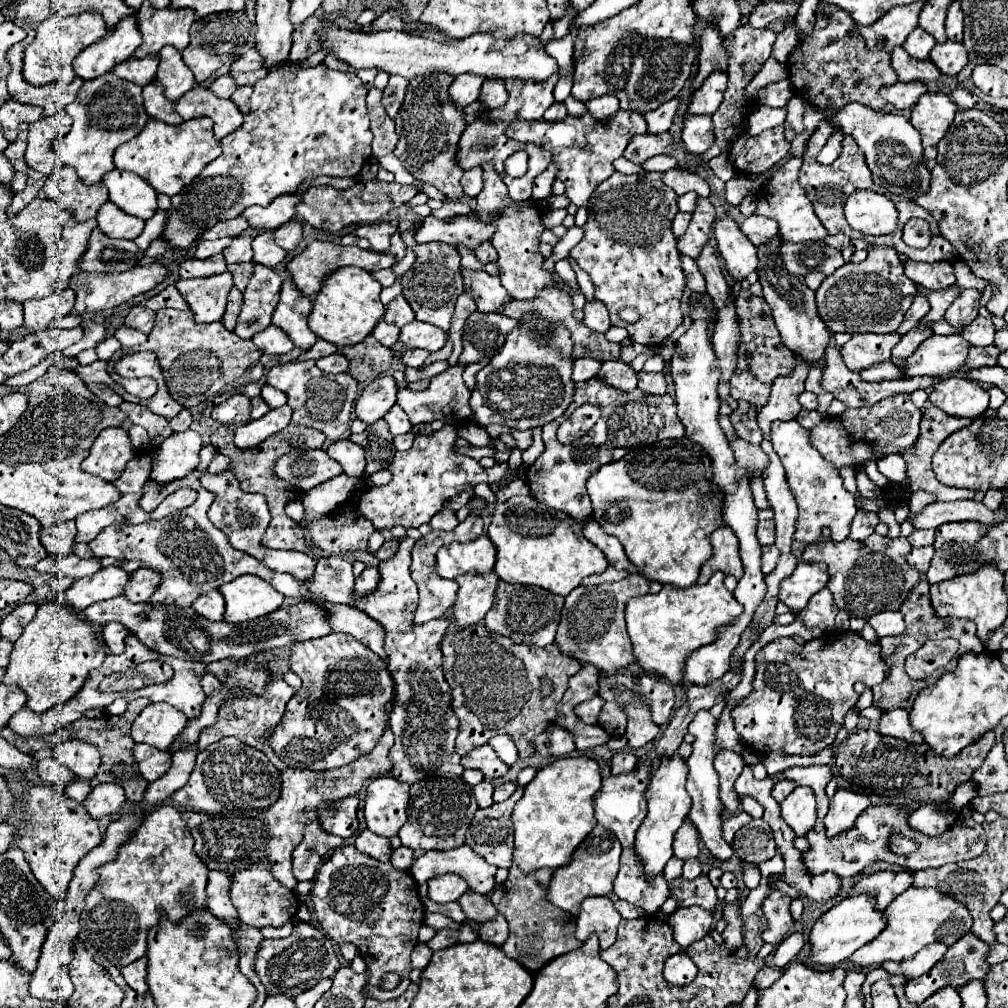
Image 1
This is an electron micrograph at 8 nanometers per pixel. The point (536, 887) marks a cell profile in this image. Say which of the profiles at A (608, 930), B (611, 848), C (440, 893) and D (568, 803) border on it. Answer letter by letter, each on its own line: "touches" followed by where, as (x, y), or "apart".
A: touches (575, 930)
B: touches (553, 903)
C: apart
D: touches (533, 870)

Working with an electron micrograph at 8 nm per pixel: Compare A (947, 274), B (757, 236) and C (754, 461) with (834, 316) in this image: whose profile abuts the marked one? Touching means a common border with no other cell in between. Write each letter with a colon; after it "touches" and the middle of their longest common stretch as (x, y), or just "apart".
A: touches (908, 277)
B: apart
C: apart

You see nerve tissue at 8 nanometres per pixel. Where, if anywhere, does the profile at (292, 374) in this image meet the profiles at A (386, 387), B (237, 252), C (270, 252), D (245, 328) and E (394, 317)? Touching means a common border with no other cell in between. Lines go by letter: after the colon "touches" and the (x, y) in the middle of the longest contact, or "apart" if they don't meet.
A: touches (354, 405)
B: apart
C: apart
D: apart
E: apart

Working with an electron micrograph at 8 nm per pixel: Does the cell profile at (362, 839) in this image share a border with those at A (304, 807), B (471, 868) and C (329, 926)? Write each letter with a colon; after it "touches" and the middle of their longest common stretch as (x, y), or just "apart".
A: apart
B: apart
C: touches (369, 855)

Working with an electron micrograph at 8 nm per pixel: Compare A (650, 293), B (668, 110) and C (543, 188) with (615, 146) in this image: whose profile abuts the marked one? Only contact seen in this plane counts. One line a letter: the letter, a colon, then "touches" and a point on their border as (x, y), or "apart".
A: touches (597, 186)
B: touches (645, 123)
C: touches (556, 168)

